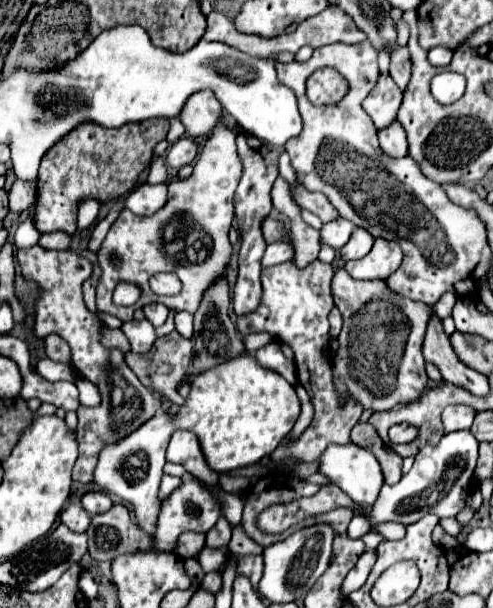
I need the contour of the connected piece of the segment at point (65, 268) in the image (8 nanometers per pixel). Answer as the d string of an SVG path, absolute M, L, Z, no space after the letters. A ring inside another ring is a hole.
M40 245L18 251L16 259L20 263L22 279L26 283L38 285L38 297L34 301L34 335L46 339L48 335L60 335L72 349L72 367L84 379L96 383L102 391L102 403L98 407L80 407L78 409L78 459L72 469L72 479L78 483L92 483L92 469L98 459L102 443L114 443L122 435L140 427L150 419L158 409L160 401L152 397L152 391L140 383L140 379L126 367L120 351L110 351L100 345L100 321L92 315L82 301L82 283L92 275L92 265L88 259L72 251L48 251Z

